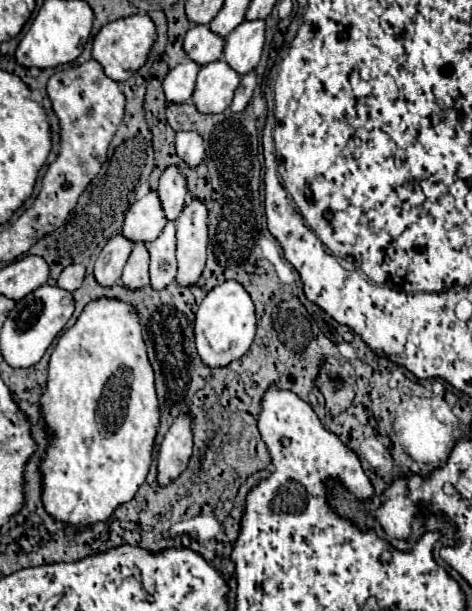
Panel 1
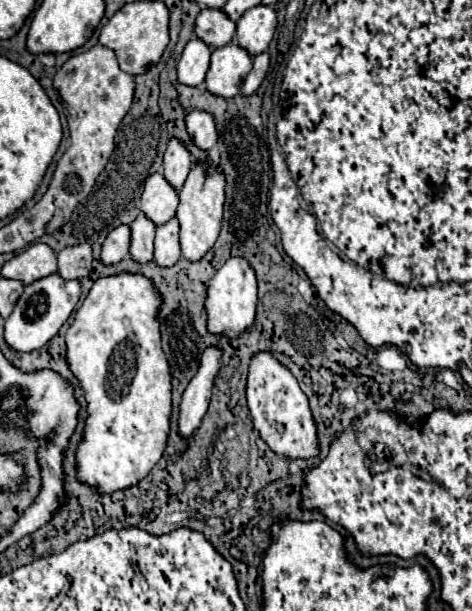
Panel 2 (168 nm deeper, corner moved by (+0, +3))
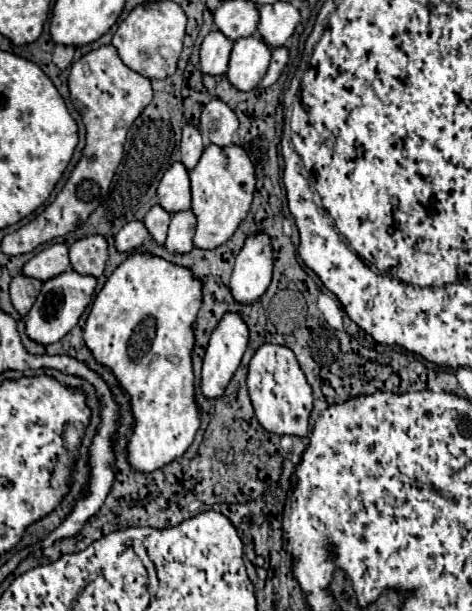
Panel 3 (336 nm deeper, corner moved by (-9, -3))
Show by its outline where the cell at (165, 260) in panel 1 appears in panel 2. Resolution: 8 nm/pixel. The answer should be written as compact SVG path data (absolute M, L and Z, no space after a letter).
M170 219L162 227L156 229L154 239L154 261L158 267L174 267L180 261L180 245L178 245L178 221Z

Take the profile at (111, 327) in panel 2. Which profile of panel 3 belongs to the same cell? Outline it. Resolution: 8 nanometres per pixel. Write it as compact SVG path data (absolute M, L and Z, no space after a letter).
M131 253L97 293L85 325L87 347L101 365L115 373L123 389L131 395L135 429L127 459L131 465L135 465L135 469L143 469L147 473L151 469L159 469L159 465L167 465L167 461L175 461L175 457L181 457L193 443L201 425L199 405L195 403L195 375L191 363L191 351L195 347L193 323L201 307L201 289L203 283L189 267L169 263L151 253Z

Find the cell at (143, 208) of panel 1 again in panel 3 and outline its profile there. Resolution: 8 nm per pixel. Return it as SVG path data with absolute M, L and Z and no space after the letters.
M173 163L157 189L159 205L167 209L169 213L177 213L179 209L189 209L191 207L191 187L189 187L189 171L183 163Z

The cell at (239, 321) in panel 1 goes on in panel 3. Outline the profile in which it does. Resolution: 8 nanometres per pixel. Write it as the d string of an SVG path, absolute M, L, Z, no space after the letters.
M267 233L249 235L237 255L231 277L231 293L239 303L257 301L271 283L273 249Z

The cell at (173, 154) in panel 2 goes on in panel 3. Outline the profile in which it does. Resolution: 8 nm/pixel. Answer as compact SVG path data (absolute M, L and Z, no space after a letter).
M187 121L183 125L183 137L181 137L181 161L187 165L187 169L193 169L197 165L201 153L203 153L201 131Z

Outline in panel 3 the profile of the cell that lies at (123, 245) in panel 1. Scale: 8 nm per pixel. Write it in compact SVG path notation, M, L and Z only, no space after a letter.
M129 221L127 225L123 225L123 229L117 233L115 237L115 247L119 251L133 251L139 245L143 245L143 241L149 237L147 227L141 221Z

